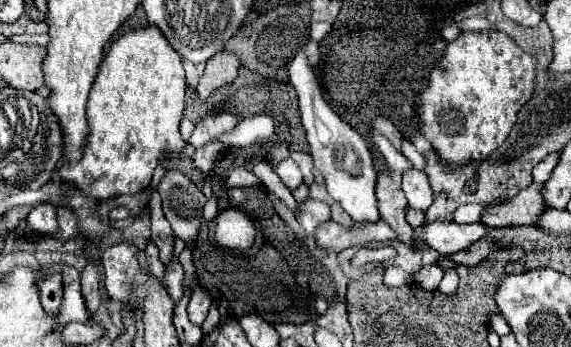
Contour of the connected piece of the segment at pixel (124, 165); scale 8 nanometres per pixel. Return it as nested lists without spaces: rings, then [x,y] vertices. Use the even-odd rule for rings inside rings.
[[[145,25],[123,33],[117,41],[113,41],[111,49],[107,51],[89,95],[87,117],[91,133],[87,137],[83,159],[77,165],[61,167],[59,177],[63,181],[75,183],[81,191],[85,191],[89,197],[97,201],[123,193],[141,193],[143,189],[149,187],[153,169],[157,167],[161,153],[177,153],[185,147],[179,135],[183,107],[185,107],[183,61],[179,53],[171,49],[163,33],[159,33],[155,25]]]

